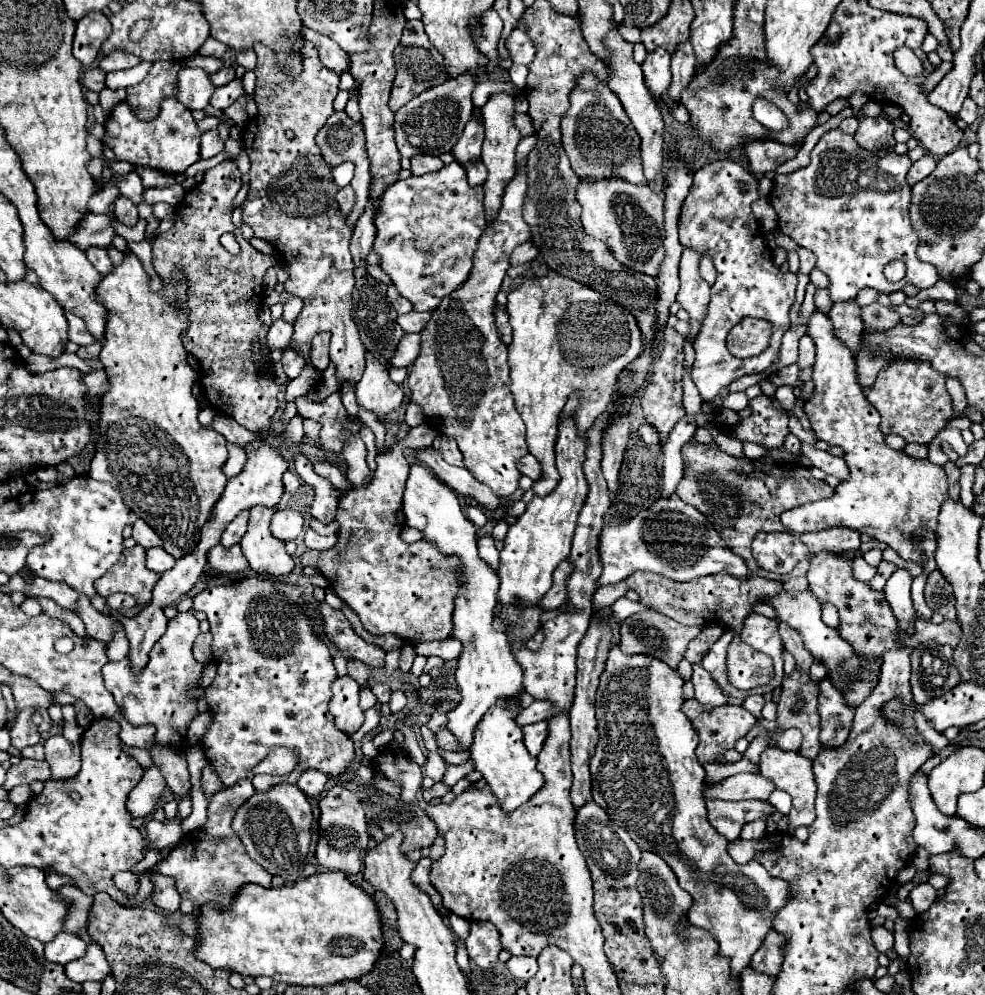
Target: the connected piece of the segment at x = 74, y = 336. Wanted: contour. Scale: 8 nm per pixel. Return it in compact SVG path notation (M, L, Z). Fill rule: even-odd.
M66 313L66 319L68 319L68 325L70 325L70 329L68 329L70 341L74 341L74 343L78 343L78 345L90 345L90 343L96 341L96 339L88 333L88 329L86 329L86 325L84 325L84 321L82 321L80 317L76 317L74 313Z

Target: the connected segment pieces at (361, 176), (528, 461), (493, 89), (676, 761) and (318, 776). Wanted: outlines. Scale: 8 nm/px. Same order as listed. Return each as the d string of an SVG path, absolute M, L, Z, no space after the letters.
M338 111L338 113L332 113L328 123L320 129L318 137L318 147L322 149L322 157L328 165L340 165L344 161L352 161L356 165L356 173L354 173L354 179L350 181L354 193L356 193L356 203L352 207L352 213L346 217L346 225L350 229L354 229L356 221L360 219L360 215L364 213L366 205L368 205L368 191L370 191L370 161L368 161L368 153L366 153L366 145L364 145L364 137L362 137L362 123L354 123L344 111Z
M530 453L524 455L522 459L518 459L516 465L518 465L518 471L520 471L522 475L528 475L528 477L534 479L534 481L540 477L540 463L538 463L536 457L530 455Z
M484 79L482 83L478 83L472 91L472 101L476 107L482 107L488 97L492 97L492 93L498 93L498 91L508 91L508 87L504 83L496 83L496 81L490 81L490 79Z
M618 645L610 649L594 703L600 741L590 759L592 797L602 809L606 809L610 819L638 843L640 849L658 853L672 867L680 887L694 899L688 921L714 935L720 945L720 955L732 959L732 975L738 977L762 945L776 913L788 903L790 885L778 877L770 877L758 861L738 865L726 851L730 841L708 823L704 795L700 793L700 789L704 789L706 771L694 753L698 747L698 733L682 713L682 685L682 677L656 657L626 655Z
M308 769L306 773L302 773L302 777L298 779L298 787L306 797L318 797L324 789L326 789L326 781L328 777L324 773L318 773L314 769Z

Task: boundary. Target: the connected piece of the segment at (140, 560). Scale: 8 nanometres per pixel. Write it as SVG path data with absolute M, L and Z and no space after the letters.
M134 545L132 549L124 549L120 559L110 567L110 573L102 575L94 589L108 597L112 593L126 593L136 599L138 605L148 605L152 599L152 587L160 579L158 573L146 567L146 549Z

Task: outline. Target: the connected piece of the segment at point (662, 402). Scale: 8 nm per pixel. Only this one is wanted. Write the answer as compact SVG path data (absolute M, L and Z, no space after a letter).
M666 327L660 341L660 355L654 361L652 379L640 397L644 419L658 429L660 445L668 441L668 435L674 429L674 425L686 415L684 405L682 405L682 383L680 383L682 371L684 371L684 337L674 327Z

